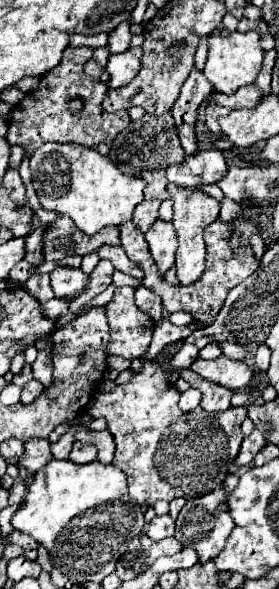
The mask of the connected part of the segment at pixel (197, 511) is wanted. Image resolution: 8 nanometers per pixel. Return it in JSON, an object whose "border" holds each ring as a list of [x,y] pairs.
{"border":[[[220,486],[218,490],[202,496],[202,498],[188,500],[176,518],[176,526],[178,526],[176,538],[182,542],[182,546],[194,548],[198,552],[202,564],[220,554],[222,546],[226,546],[226,538],[230,536],[230,532],[234,528],[234,520],[228,516],[228,510],[226,510],[226,498],[228,498],[228,494],[226,494],[224,486]]]}

